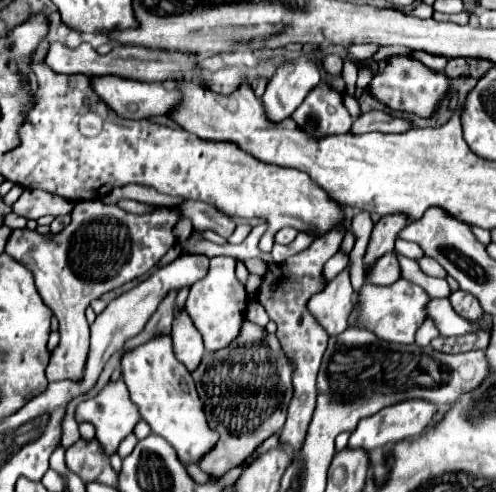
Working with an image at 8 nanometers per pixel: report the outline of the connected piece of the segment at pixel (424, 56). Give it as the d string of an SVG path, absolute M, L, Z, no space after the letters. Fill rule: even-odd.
M412 51L408 57L410 57L410 59L416 59L416 61L420 61L420 63L424 63L428 69L432 69L432 71L440 71L440 73L444 71L444 67L446 67L446 63L448 63L446 57L426 53L426 51Z

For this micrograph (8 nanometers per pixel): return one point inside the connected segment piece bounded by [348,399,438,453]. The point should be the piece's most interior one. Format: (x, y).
(393, 424)

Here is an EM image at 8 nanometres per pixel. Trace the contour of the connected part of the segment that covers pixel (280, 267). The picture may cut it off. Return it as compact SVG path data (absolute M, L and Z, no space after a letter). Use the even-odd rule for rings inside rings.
M262 223L252 228L248 239L240 245L226 245L226 255L234 257L234 259L248 259L248 257L258 257L258 259L264 259L270 263L270 269L268 273L264 275L262 279L262 285L258 289L258 301L264 305L266 313L270 315L272 321L276 321L278 325L278 339L282 343L282 349L286 351L288 359L294 361L294 397L290 401L290 407L288 407L288 419L286 419L286 425L280 433L280 443L282 447L290 447L294 453L298 453L304 445L304 439L306 439L306 431L310 427L310 421L312 421L312 415L314 415L314 409L316 409L316 377L318 377L318 369L320 369L320 363L322 363L322 357L324 357L324 351L326 351L326 345L328 345L328 335L326 331L314 321L314 317L306 311L306 301L324 289L322 285L322 267L324 263L336 255L344 235L346 235L346 227L344 225L338 225L338 227L332 227L330 231L326 231L322 237L318 237L306 251L290 257L286 263L274 263L268 255L262 255L258 251L259 240L262 234L267 230L267 223Z

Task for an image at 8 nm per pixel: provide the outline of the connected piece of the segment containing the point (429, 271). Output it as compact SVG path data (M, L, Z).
M422 257L422 259L418 261L418 265L422 267L422 271L424 271L426 275L432 275L432 277L446 277L444 267L442 267L436 259L432 259L432 257Z

